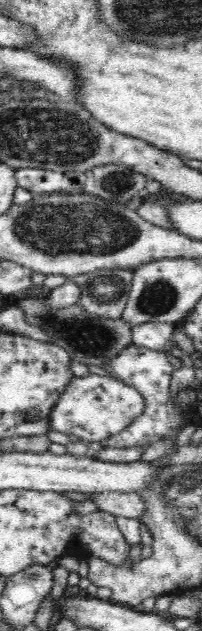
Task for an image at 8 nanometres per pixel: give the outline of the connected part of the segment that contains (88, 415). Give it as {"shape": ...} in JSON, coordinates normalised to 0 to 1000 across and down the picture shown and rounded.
{"shape":[[[530,594],[366,597],[248,651],[248,683],[366,689],[426,704],[495,702],[604,686],[619,675],[713,653],[713,645],[708,628],[668,615]]]}

